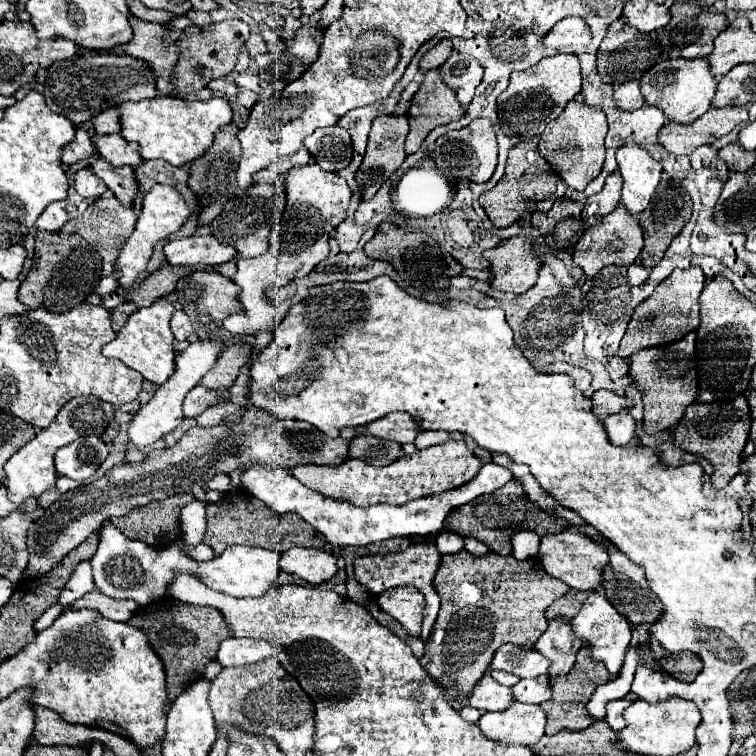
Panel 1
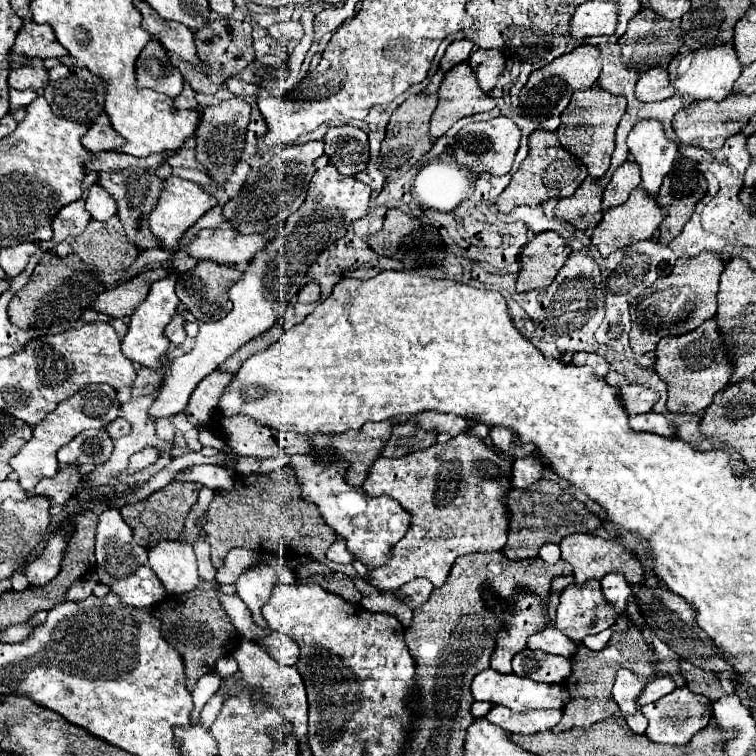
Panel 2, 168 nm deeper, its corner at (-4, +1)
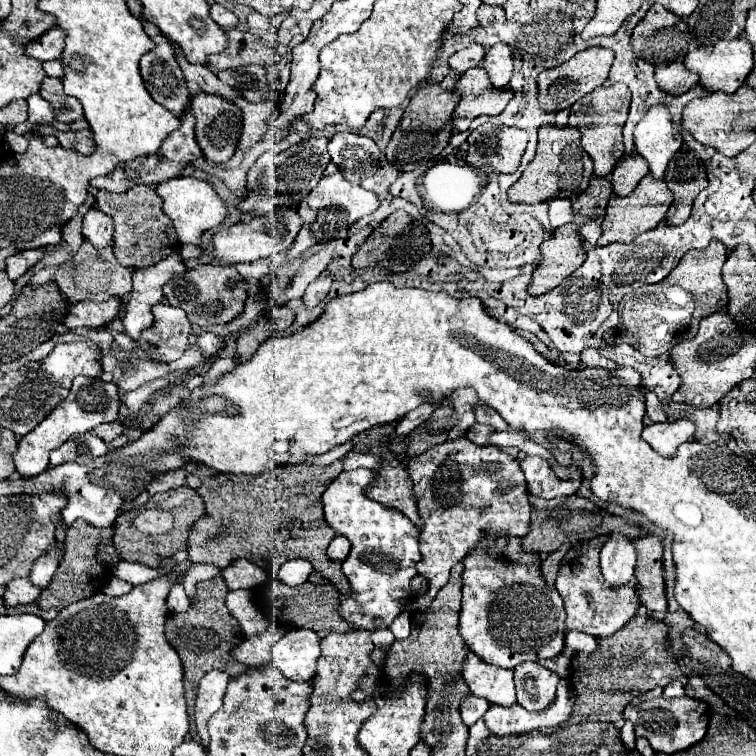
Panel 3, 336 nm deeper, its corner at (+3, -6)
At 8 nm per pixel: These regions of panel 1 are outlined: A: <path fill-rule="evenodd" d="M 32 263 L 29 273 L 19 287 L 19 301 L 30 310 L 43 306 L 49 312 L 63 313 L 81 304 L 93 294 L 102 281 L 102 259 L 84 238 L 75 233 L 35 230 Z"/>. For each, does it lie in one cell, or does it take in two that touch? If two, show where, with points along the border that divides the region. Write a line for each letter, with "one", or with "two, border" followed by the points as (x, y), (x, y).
A: one

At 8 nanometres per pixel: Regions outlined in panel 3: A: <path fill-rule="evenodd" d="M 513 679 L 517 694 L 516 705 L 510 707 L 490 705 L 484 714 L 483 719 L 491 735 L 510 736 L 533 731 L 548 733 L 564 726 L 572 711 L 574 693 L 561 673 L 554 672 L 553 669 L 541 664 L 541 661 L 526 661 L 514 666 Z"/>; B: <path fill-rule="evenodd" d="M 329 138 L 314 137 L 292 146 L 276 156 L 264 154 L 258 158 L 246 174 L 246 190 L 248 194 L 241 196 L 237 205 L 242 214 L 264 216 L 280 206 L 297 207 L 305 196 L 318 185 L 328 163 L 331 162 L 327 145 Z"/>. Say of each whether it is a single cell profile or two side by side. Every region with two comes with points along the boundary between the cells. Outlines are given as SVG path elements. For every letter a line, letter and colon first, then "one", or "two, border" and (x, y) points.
A: two, border (564, 681), (556, 688), (554, 698), (548, 707), (536, 711), (529, 710), (516, 703)
B: one

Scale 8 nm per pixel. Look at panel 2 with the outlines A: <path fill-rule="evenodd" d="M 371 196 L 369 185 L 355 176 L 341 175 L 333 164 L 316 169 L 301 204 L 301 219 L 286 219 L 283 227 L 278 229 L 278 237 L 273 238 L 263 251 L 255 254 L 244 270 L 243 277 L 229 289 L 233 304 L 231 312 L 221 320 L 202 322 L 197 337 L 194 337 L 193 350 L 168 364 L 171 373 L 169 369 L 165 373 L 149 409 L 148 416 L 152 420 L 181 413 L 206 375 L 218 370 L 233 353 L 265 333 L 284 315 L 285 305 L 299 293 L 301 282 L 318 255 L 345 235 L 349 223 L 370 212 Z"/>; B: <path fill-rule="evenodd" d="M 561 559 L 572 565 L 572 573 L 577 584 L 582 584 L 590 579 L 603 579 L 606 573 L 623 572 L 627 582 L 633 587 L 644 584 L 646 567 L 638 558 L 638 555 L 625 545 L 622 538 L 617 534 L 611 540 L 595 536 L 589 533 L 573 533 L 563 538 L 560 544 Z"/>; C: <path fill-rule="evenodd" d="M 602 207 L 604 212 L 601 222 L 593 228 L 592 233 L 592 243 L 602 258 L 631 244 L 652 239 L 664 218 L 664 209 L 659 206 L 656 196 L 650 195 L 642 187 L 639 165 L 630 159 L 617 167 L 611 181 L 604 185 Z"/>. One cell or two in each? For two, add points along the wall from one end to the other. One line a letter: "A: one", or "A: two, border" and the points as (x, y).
A: one
B: one
C: two, border (641, 184), (622, 203), (615, 204), (604, 210)

